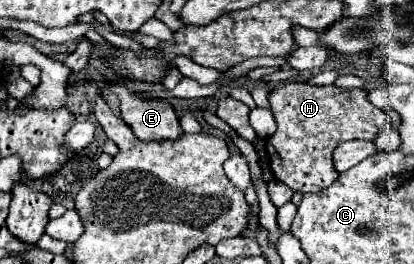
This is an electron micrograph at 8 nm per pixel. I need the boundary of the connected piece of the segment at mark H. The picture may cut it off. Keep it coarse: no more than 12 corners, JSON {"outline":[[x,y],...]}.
{"outline":[[289,80],[269,96],[269,166],[293,192],[331,186],[333,150],[375,140],[367,90]]}

